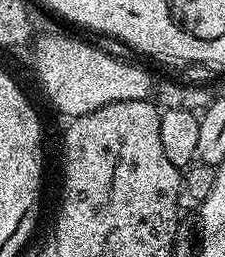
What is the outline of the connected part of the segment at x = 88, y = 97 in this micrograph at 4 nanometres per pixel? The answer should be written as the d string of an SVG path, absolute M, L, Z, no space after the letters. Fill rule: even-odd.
M40 35L32 40L32 70L37 70L37 79L41 82L46 97L53 102L54 109L62 111L63 114L69 115L68 117L86 115L95 109L103 109L103 105L111 105L115 101L149 99L154 94L155 80L153 81L143 68L136 67L133 63L124 63L123 60L116 59L115 56L108 55L107 52L100 51L99 48L92 47L81 39L72 39L69 35Z

